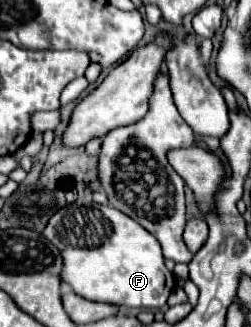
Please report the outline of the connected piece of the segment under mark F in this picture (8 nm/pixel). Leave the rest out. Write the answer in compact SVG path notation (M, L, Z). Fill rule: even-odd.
M76 201L54 213L44 235L62 249L64 273L62 279L80 297L90 301L114 303L122 307L162 309L168 295L176 287L174 273L166 269L158 239L142 225L110 205L92 201Z

